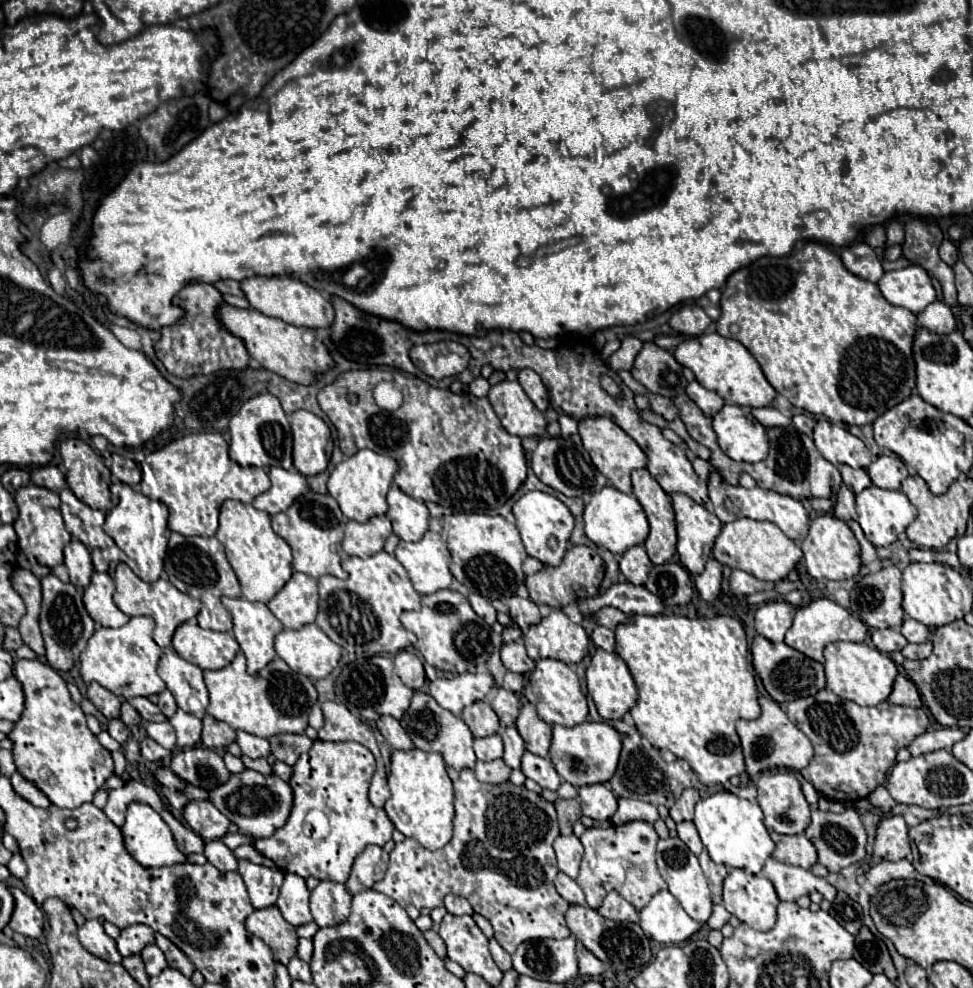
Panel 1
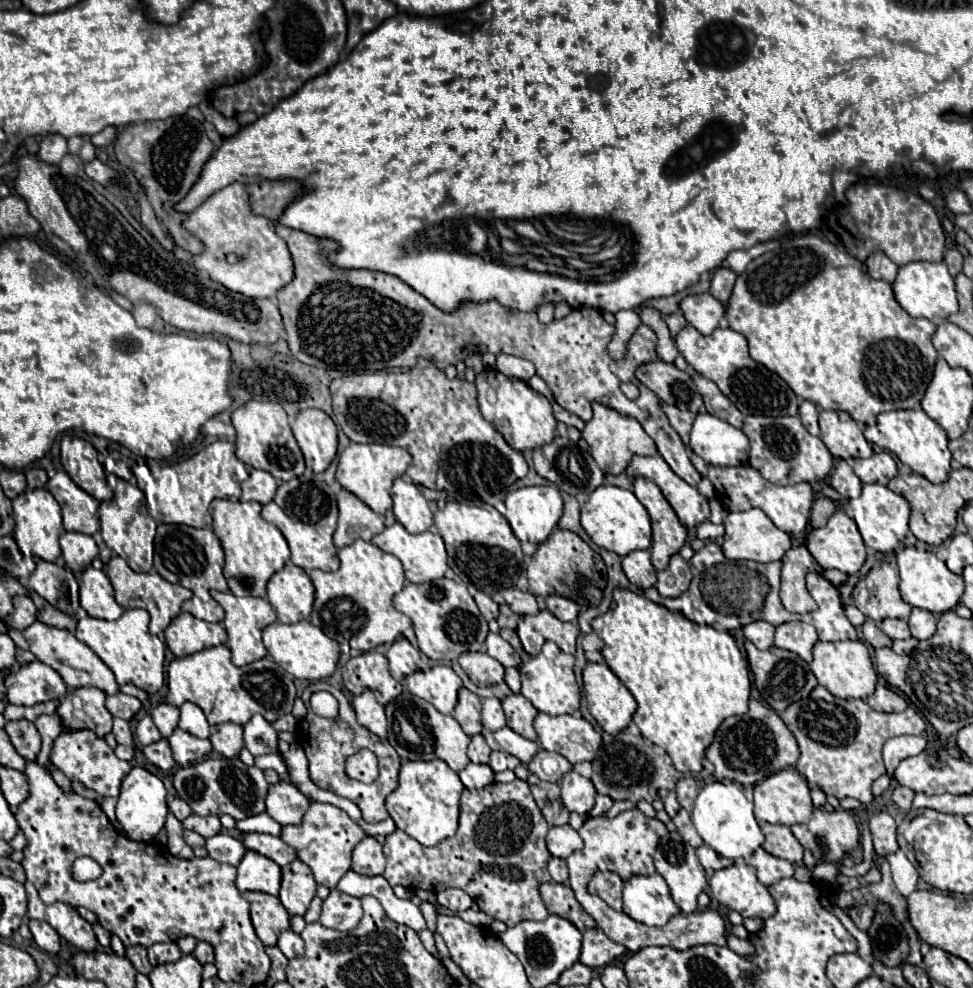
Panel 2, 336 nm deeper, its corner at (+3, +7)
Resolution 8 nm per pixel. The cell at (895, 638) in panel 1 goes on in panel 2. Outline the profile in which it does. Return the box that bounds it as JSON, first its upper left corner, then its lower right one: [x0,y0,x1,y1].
[880,620,910,640]

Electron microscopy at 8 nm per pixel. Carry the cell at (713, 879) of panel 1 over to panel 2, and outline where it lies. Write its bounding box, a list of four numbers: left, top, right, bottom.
[696,844,734,872]

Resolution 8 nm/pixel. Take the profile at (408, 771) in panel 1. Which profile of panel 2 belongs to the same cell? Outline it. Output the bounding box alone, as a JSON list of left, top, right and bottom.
[386,760,464,846]

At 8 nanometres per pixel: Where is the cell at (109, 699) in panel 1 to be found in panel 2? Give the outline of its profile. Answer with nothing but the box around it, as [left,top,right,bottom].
[56,688,112,738]

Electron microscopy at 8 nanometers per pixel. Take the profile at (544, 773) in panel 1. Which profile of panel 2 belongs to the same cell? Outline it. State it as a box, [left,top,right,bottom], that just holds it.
[528,750,572,782]

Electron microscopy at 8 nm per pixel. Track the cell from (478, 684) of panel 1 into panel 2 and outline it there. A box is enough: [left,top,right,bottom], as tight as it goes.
[404,666,460,714]

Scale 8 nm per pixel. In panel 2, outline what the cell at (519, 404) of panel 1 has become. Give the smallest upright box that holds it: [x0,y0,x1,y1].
[474,370,556,452]

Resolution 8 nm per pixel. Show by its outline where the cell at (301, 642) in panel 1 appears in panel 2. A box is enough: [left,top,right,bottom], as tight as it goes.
[262,620,340,682]

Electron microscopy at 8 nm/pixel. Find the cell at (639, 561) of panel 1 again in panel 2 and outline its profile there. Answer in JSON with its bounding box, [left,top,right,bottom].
[622,550,656,590]

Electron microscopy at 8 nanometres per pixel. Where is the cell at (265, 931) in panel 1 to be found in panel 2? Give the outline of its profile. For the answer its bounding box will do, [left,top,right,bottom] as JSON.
[242,892,290,946]

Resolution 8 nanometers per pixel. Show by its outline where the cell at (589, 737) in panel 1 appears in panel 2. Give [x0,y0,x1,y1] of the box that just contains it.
[534,714,600,762]

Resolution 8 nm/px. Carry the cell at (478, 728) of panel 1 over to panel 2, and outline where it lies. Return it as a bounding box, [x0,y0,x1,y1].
[452,688,482,736]

